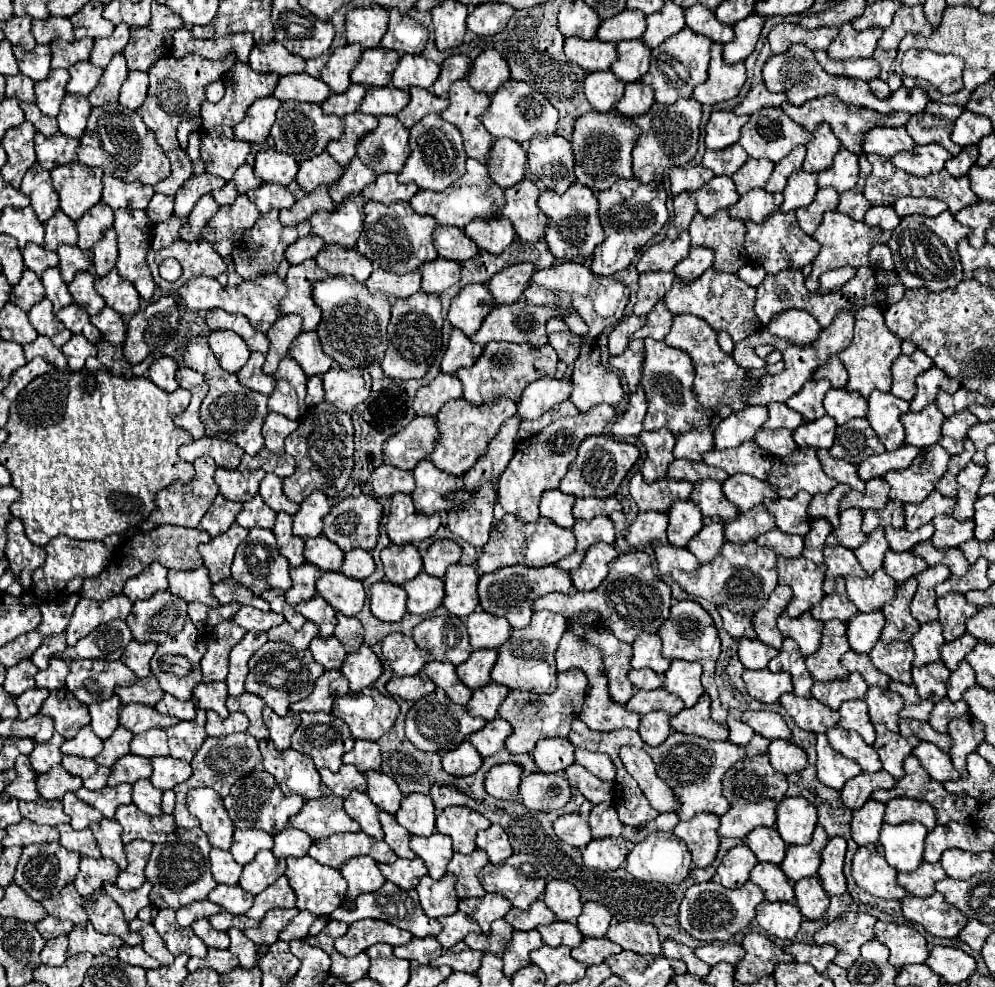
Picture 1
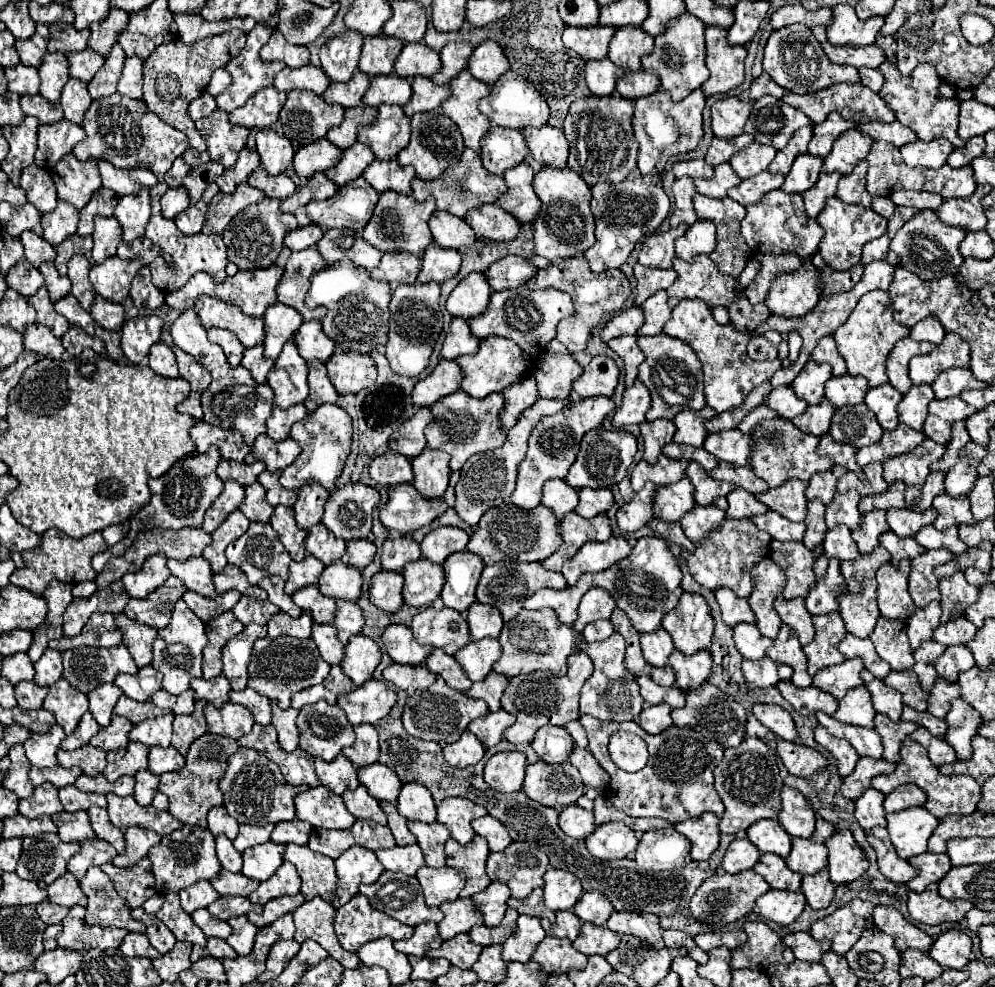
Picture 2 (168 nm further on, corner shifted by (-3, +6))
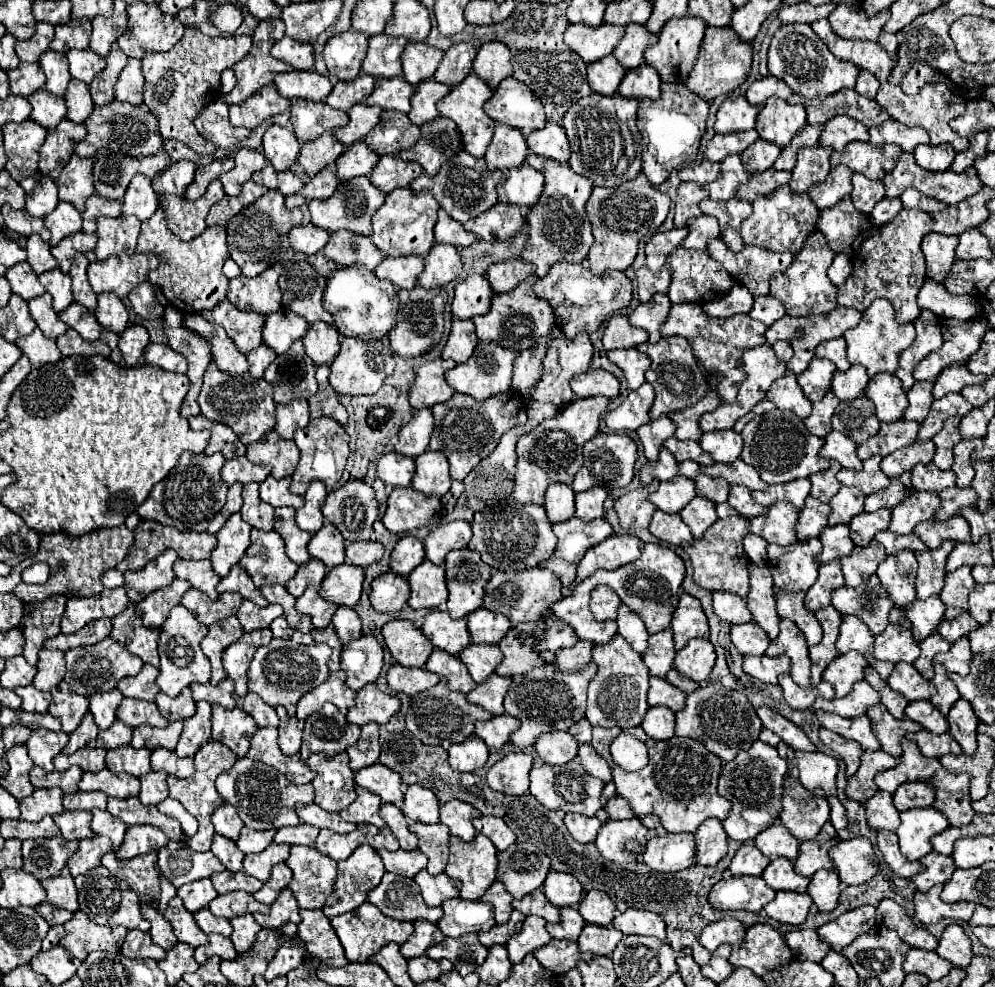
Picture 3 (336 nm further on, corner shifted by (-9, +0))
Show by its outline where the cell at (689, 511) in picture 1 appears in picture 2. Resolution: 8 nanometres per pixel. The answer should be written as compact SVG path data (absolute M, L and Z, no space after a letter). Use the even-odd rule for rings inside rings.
M687 477L675 485L657 489L655 497L655 515L667 523L677 523L687 511L695 507L695 489Z

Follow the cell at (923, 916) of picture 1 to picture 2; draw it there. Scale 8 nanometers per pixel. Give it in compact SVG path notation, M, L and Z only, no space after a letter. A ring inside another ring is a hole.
M929 885L923 893L909 891L909 915L927 925L959 923L973 905L969 901L947 901L937 893L937 885Z

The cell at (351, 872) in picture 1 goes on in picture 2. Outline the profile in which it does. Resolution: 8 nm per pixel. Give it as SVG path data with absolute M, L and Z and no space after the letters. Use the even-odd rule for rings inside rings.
M363 847L347 849L337 861L337 899L333 901L335 909L347 903L359 889L361 883L375 883L385 871L373 851Z

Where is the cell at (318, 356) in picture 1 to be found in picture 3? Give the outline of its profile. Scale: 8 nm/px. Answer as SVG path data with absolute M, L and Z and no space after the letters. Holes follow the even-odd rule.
M323 321L311 323L301 341L315 365L329 365L337 357L339 333L333 325L327 325Z

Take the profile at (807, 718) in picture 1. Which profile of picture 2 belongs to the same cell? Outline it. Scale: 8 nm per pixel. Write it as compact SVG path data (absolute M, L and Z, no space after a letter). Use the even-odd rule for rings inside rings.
M781 681L777 689L793 705L793 709L799 711L803 717L815 715L819 711L833 715L837 711L837 699L821 689L815 689L813 685L807 689L799 689L791 681Z

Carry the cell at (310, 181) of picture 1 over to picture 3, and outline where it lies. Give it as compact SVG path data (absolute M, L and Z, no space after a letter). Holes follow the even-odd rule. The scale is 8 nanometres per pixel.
M323 133L313 141L307 141L301 147L299 153L299 163L305 169L305 173L309 177L317 175L323 167L333 165L337 161L337 157L343 153L343 145L331 135L331 133Z

